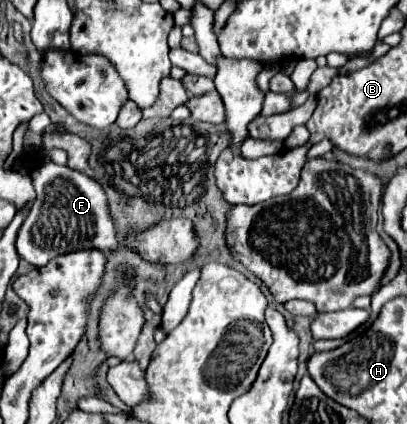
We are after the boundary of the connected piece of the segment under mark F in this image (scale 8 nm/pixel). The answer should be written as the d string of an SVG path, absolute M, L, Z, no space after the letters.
M57 163L35 167L35 171L31 171L31 179L37 197L17 237L17 253L21 259L31 263L33 267L43 267L57 255L79 249L97 247L117 251L115 227L109 215L107 195L101 185L79 171Z

